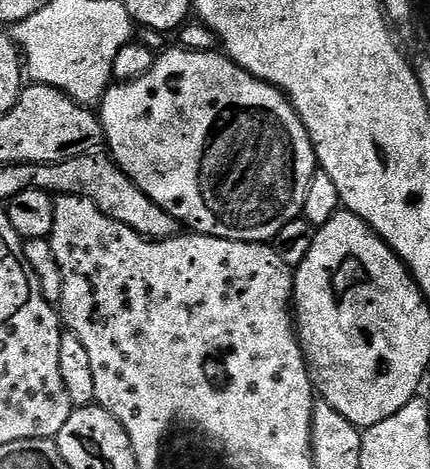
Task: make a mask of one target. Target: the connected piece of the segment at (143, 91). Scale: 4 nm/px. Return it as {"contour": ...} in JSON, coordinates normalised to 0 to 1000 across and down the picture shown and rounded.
{"contour":[[[407,100],[400,109],[370,109],[342,154],[295,175],[260,175],[226,243],[240,260],[247,320],[272,354],[302,377],[309,394],[319,394],[319,403],[328,403],[328,412],[337,412],[337,420],[365,429],[365,437],[374,437],[374,446],[384,446],[384,454],[393,454],[393,463],[409,467],[437,495],[493,501],[533,514],[621,518],[637,512],[640,501],[653,497],[663,480],[672,480],[672,471],[702,461],[709,412],[719,412],[719,386],[728,386],[737,362],[733,313],[723,307],[719,284],[700,249],[686,239],[686,226],[647,186],[588,164],[577,151],[553,143],[516,107],[433,109],[426,100]]]}

